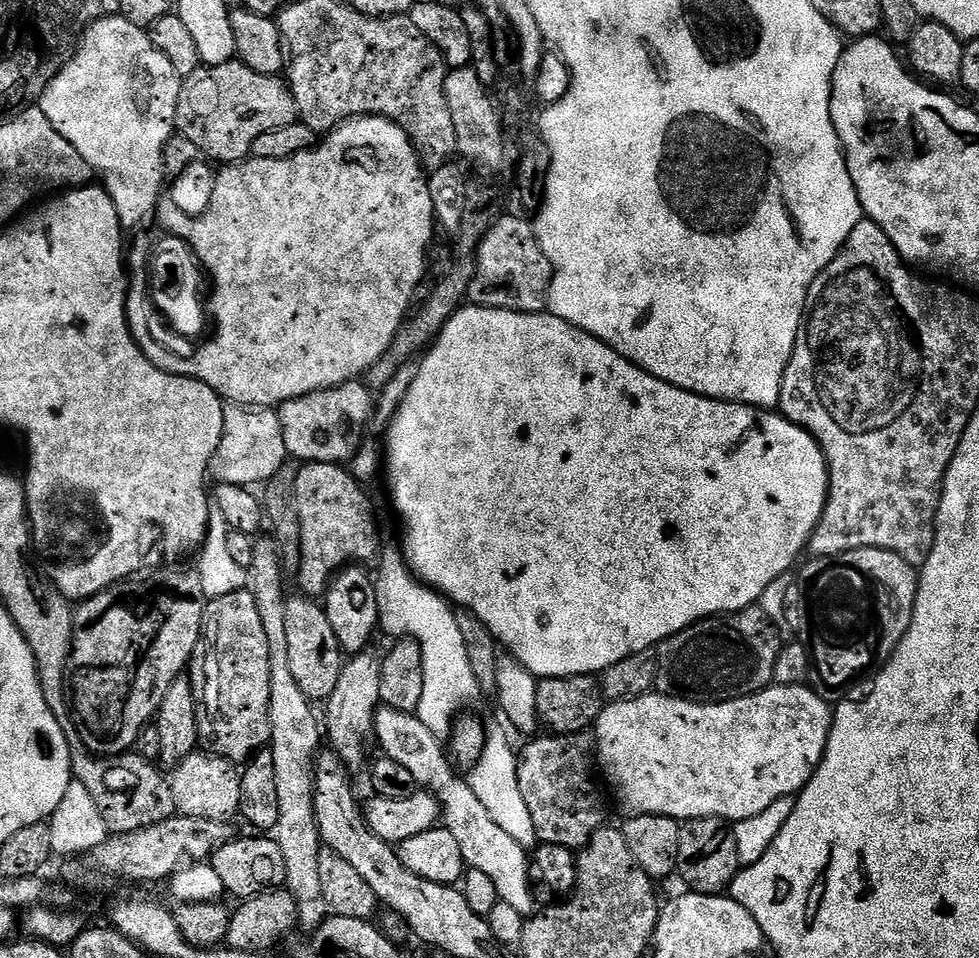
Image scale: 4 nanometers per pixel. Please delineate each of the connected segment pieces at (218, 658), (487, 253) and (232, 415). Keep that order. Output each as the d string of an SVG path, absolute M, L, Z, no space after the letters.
M250 590L235 592L234 594L222 594L222 598L208 600L204 606L204 624L200 628L200 640L196 643L196 653L192 656L190 665L190 679L192 682L192 696L196 699L196 717L198 718L198 734L200 744L214 756L220 756L223 760L244 762L256 755L269 743L272 726L268 722L270 710L270 646L266 646L266 630L262 630L262 618L258 615L258 602Z
M502 215L476 248L476 279L467 294L475 307L511 312L543 312L548 307L552 263L542 254L535 227L520 216Z
M225 405L224 434L209 464L211 477L221 484L253 487L265 484L288 460L279 415L271 409L251 410L241 405Z

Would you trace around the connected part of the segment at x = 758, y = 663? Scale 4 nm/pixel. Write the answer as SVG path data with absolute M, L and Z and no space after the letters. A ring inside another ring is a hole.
M759 606L744 608L728 614L700 620L691 628L663 640L658 646L656 657L655 691L661 696L673 696L688 700L691 704L720 704L723 700L736 700L742 694L761 692L773 683L774 662L782 647L782 632Z

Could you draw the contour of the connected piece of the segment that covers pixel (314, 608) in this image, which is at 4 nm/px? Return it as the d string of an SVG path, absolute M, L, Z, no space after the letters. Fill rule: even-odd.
M303 594L289 595L286 604L286 643L290 649L290 671L302 694L313 702L327 702L334 694L334 686L338 686L340 669L346 660L340 650L338 638L334 638L334 630L330 627L330 618L326 618L323 607L315 599Z

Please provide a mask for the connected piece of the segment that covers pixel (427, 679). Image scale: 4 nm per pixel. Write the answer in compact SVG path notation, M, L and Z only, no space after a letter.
M385 543L381 547L379 564L380 573L375 573L374 583L383 631L388 631L392 638L416 640L422 650L422 702L415 715L419 716L426 730L438 737L447 737L454 717L461 711L459 708L478 696L474 670L470 670L470 661L466 659L466 645L462 643L462 634L458 630L456 612L439 592L417 580L399 543Z

